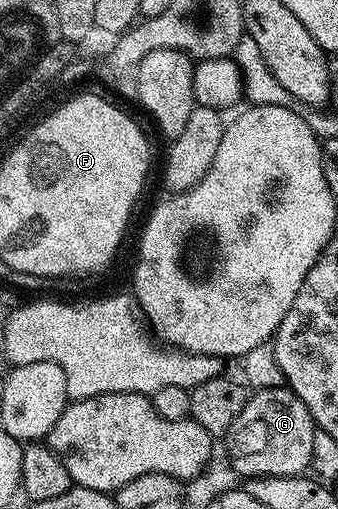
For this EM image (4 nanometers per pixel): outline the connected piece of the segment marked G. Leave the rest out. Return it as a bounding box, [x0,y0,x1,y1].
[223,389,316,479]

